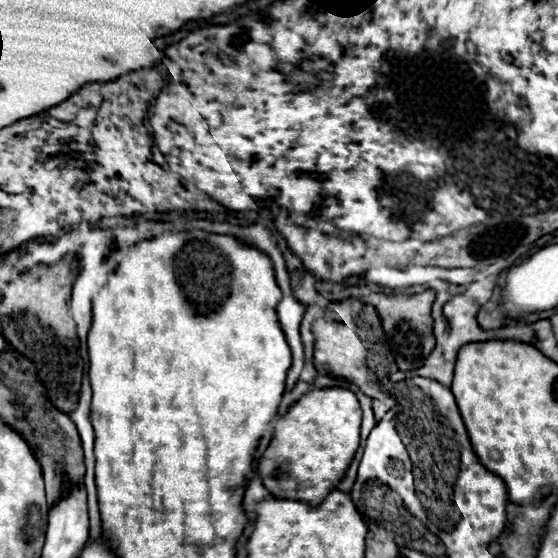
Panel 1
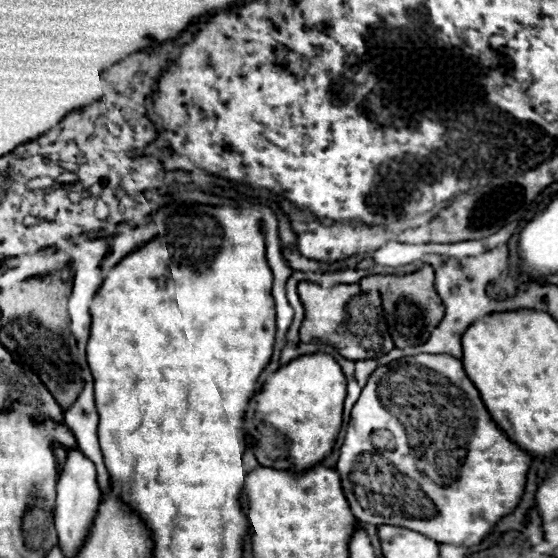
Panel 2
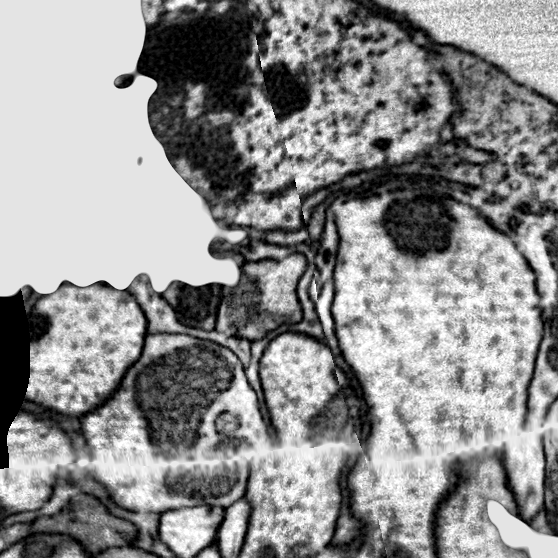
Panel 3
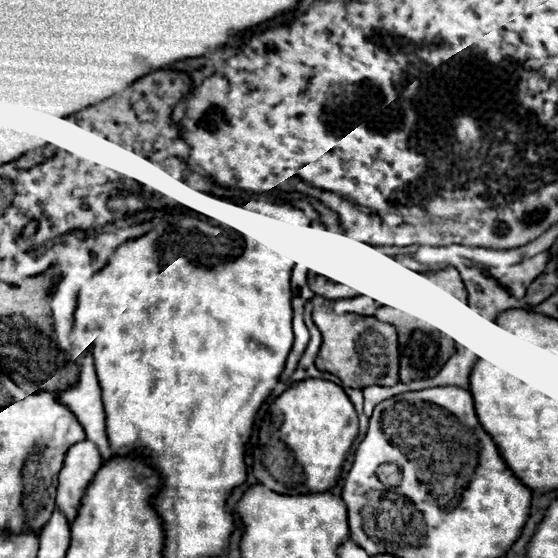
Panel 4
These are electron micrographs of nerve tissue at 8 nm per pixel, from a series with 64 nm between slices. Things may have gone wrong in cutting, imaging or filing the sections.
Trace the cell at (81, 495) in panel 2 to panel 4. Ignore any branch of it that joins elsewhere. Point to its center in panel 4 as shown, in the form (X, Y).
(82, 460)

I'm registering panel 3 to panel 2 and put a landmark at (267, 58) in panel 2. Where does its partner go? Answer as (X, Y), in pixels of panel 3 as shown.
(351, 63)

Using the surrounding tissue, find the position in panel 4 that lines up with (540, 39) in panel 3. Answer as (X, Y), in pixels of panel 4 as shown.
(91, 48)

